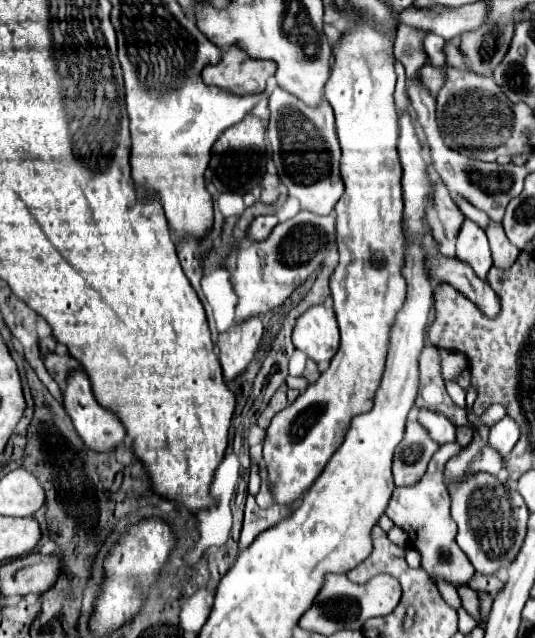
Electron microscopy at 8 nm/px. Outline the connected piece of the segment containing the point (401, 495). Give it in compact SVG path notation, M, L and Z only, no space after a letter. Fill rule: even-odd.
M448 443L442 445L430 465L426 475L420 479L420 483L412 485L412 487L396 487L392 493L392 499L386 507L386 515L394 521L396 527L404 529L408 533L410 545L414 549L420 551L422 555L422 569L428 571L428 575L440 575L444 579L448 579L452 585L468 583L468 579L474 575L474 567L468 561L468 557L464 555L464 551L456 545L456 523L452 521L450 515L450 497L448 497L448 489L442 481L442 469L444 463L454 457L456 453L460 453L460 445L458 443Z

